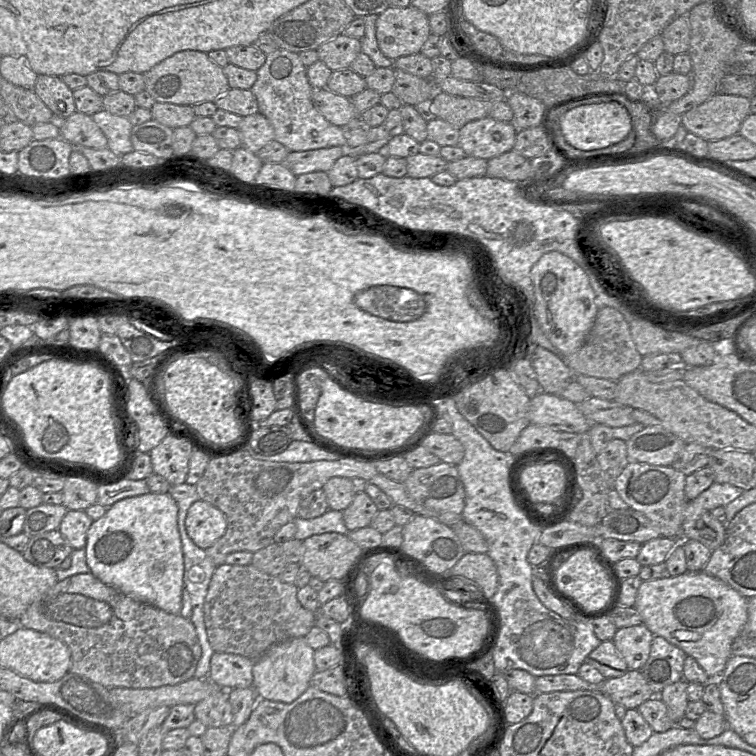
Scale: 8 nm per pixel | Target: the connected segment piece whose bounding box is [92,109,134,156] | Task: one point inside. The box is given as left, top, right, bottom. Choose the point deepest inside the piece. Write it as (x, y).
(117, 129)

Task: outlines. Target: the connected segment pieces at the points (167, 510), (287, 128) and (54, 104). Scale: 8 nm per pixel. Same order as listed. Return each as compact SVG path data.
M147 493L139 496L126 497L115 502L107 508L106 513L99 519L94 520L87 532L86 561L91 573L103 583L113 587L120 593L135 601L149 604L169 614L179 615L182 609L182 591L184 588L184 556L180 532L178 529L178 505L173 497L167 493Z
M284 49L266 55L266 61L257 71L257 80L250 89L255 96L259 113L261 113L274 129L274 140L285 146L289 152L302 152L329 147L345 147L346 139L342 127L328 122L315 108L312 102L313 88L307 78L307 68L299 59L299 54Z
M38 75L34 92L54 115L67 119L76 112L73 91L62 77Z

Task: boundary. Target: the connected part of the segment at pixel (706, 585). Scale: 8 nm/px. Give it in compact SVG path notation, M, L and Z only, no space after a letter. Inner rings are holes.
M687 571L678 576L643 581L638 588L634 607L641 615L643 624L619 628L612 640L630 670L640 670L645 665L654 636L662 636L695 658L709 681L716 681L723 672L731 657L731 645L748 618L747 598L726 582L704 571Z

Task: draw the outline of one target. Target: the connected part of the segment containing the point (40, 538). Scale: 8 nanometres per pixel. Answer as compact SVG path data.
M56 529L30 537L27 548L22 554L33 565L56 569L73 550Z

